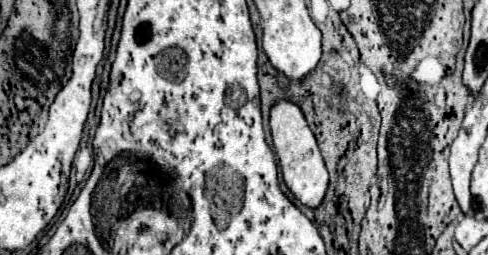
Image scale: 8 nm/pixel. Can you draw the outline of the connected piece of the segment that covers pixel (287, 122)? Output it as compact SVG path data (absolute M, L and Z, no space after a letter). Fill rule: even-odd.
M277 100L271 108L269 126L271 126L271 136L273 136L273 150L279 159L282 177L287 188L293 192L293 196L299 202L303 202L309 208L317 208L327 190L329 174L323 164L317 140L309 128L301 108L289 100Z

